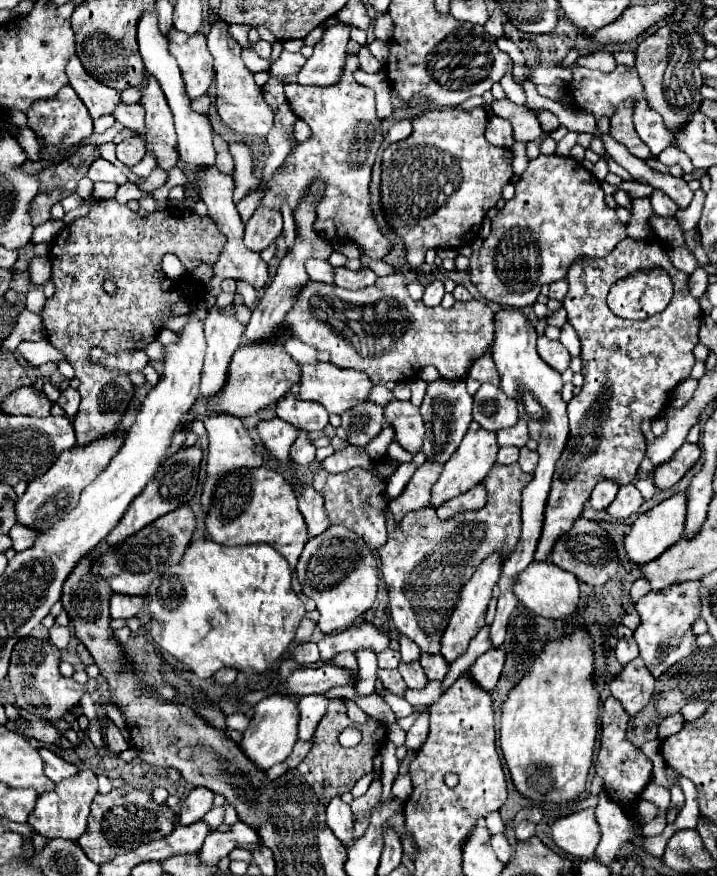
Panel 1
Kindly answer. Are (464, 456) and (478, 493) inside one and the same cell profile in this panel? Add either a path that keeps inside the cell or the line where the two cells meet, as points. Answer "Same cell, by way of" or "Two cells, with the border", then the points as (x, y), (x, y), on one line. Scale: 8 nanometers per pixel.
Two cells, with the border (436, 511), (448, 500), (464, 494), (472, 486), (483, 482)

